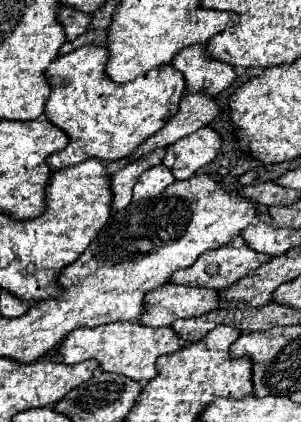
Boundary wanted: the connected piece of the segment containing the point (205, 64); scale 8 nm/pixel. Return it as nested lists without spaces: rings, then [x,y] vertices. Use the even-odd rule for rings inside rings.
[[[194,44],[178,52],[178,56],[174,56],[170,66],[182,72],[186,82],[184,94],[216,96],[222,90],[226,90],[236,78],[234,68],[230,64],[208,60],[202,44]]]

